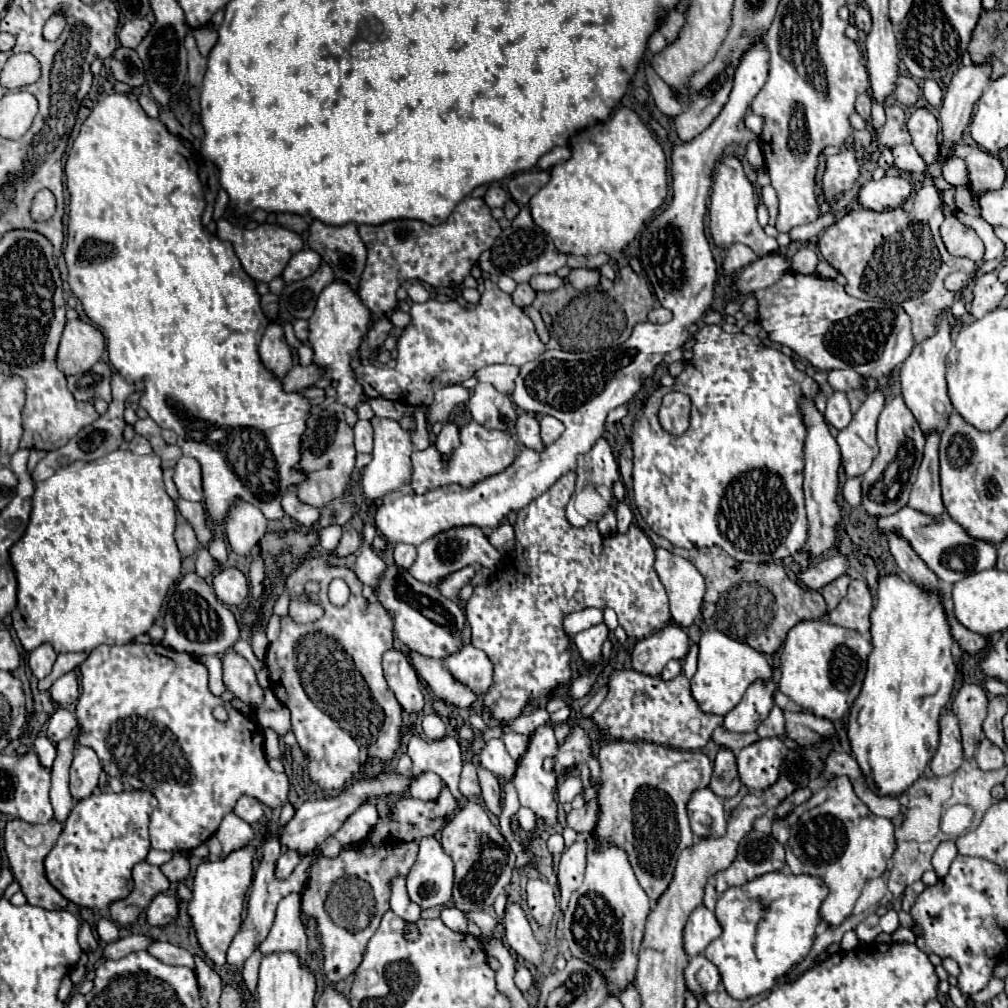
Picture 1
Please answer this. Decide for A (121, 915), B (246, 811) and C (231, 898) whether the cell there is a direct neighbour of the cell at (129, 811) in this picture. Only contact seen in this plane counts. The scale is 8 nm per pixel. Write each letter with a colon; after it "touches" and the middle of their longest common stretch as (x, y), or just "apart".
A: touches (131, 886)
B: apart
C: apart

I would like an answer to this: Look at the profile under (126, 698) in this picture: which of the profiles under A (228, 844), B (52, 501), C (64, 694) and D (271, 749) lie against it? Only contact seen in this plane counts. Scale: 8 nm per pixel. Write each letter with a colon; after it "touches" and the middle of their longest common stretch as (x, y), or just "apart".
A: touches (221, 820)
B: touches (110, 645)
C: touches (79, 688)
D: touches (263, 746)

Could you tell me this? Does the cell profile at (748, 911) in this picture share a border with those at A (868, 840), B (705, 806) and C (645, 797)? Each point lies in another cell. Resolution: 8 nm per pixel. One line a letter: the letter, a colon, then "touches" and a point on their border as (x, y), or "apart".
A: touches (822, 880)
B: apart
C: apart

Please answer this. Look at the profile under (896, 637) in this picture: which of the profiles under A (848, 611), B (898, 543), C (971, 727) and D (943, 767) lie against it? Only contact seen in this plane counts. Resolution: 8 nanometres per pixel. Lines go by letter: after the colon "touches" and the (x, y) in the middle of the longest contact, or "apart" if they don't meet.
A: touches (870, 613)
B: touches (917, 582)
C: touches (951, 698)
D: touches (938, 738)

